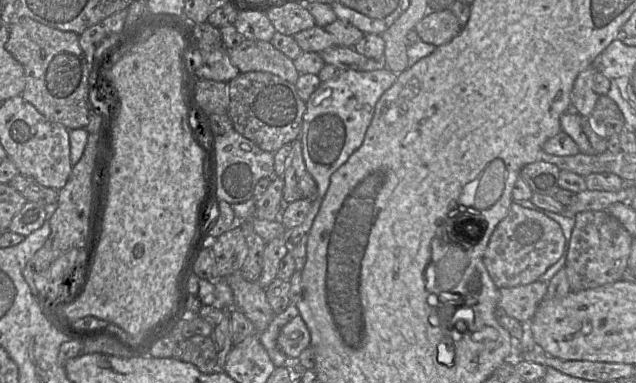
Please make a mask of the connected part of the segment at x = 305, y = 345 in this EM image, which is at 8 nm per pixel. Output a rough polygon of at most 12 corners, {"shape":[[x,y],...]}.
{"shape":[[300,315],[281,328],[277,345],[289,358],[311,348]]}

